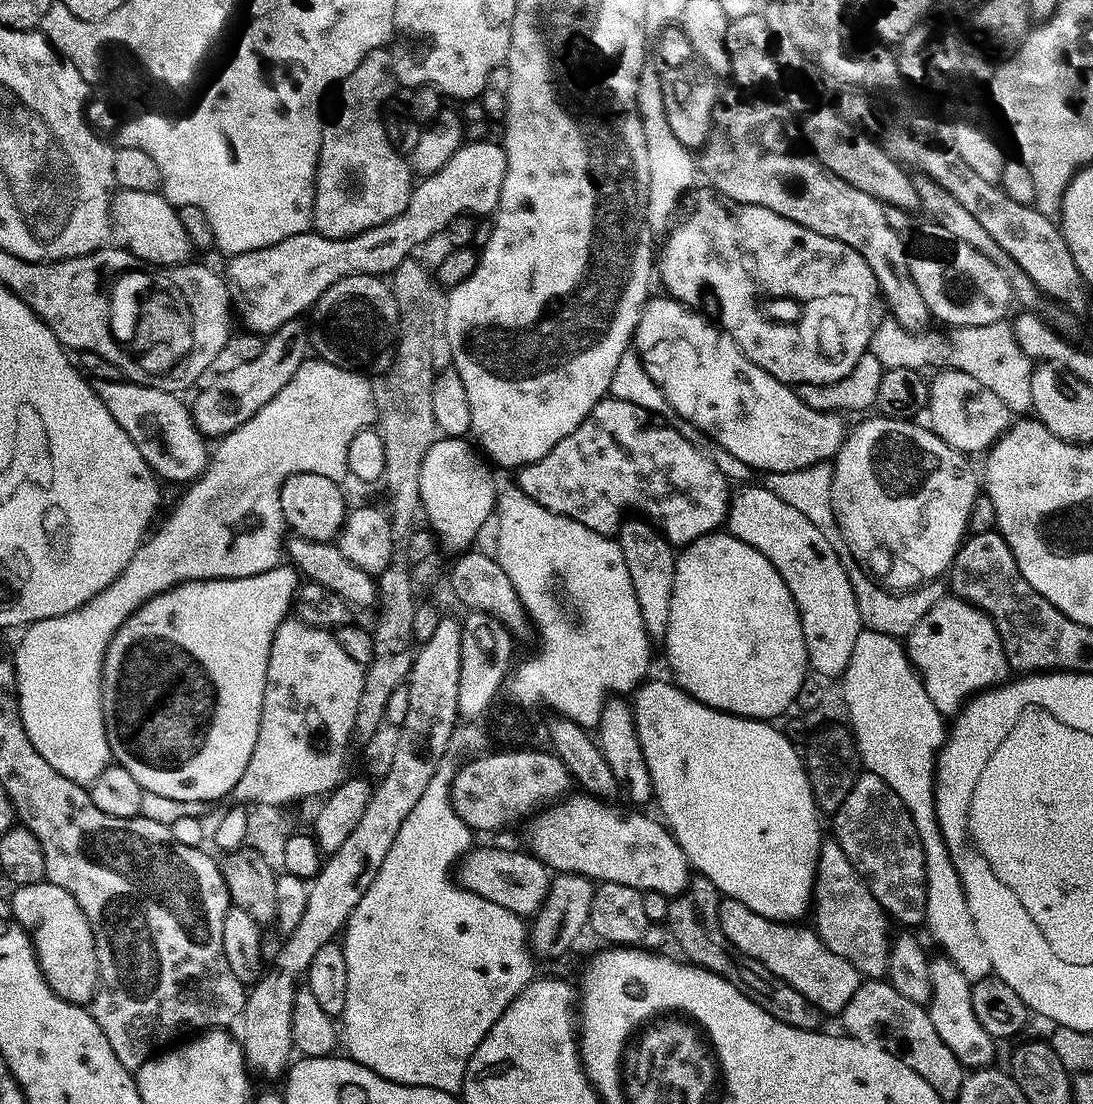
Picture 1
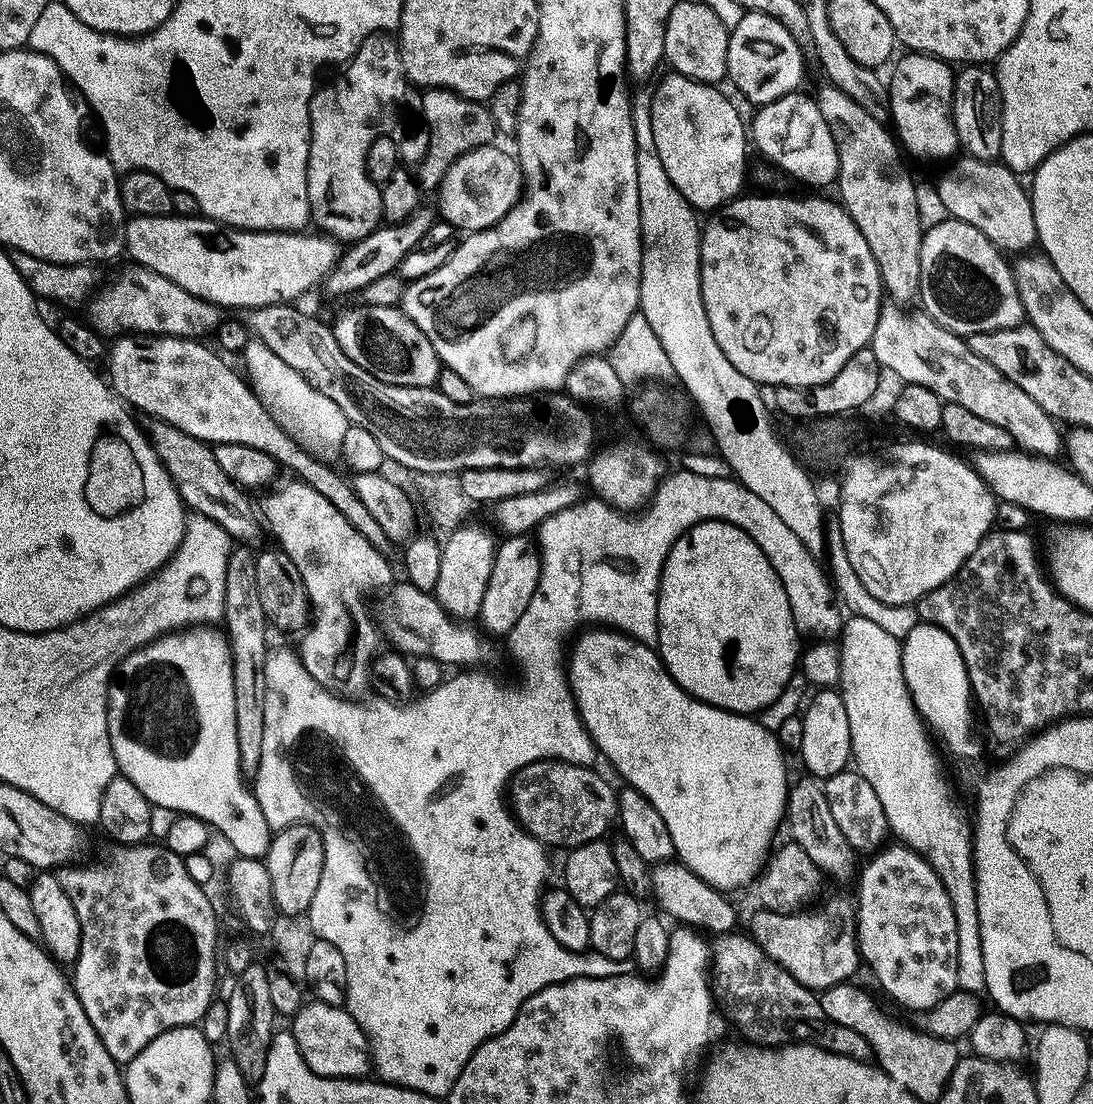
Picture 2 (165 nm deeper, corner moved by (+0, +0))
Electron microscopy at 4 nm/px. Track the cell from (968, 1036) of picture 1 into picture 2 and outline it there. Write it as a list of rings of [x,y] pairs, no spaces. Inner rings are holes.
[[[899,842],[885,847],[875,853],[868,865],[863,865],[862,871],[858,876],[860,884],[860,913],[854,919],[856,930],[856,942],[860,946],[860,954],[865,965],[872,967],[872,972],[876,975],[878,983],[884,987],[884,992],[888,996],[893,996],[904,1008],[909,1008],[912,1012],[923,1014],[938,1006],[946,998],[950,998],[960,987],[958,982],[958,918],[954,918],[954,906],[950,902],[950,894],[946,894],[946,886],[942,886],[942,878],[934,874],[930,862],[926,862],[917,852]]]

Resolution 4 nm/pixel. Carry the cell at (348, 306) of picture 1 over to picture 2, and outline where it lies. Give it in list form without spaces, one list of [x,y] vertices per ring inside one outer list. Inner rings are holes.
[[[363,307],[342,313],[334,323],[338,346],[342,346],[346,358],[366,370],[378,383],[390,387],[435,389],[440,382],[442,365],[434,346],[430,346],[430,338],[426,338],[399,307]]]

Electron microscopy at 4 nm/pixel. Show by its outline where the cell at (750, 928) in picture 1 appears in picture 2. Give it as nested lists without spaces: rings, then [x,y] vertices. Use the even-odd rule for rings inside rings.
[[[832,908],[828,916],[808,916],[793,914],[787,916],[781,912],[760,910],[752,920],[750,936],[770,959],[778,962],[810,991],[823,994],[834,986],[847,984],[853,979],[859,968],[862,968],[860,946],[856,942],[856,930],[851,923],[843,920],[844,912]]]

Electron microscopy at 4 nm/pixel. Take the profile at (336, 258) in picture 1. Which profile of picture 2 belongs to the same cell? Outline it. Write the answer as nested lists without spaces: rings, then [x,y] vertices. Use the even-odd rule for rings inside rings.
[[[496,147],[479,148],[466,154],[466,158],[458,161],[454,170],[446,174],[444,183],[438,189],[439,215],[444,222],[452,224],[457,233],[471,234],[490,230],[502,222],[510,210],[514,210],[524,194],[524,172],[520,169],[519,159],[513,153],[511,156]]]

